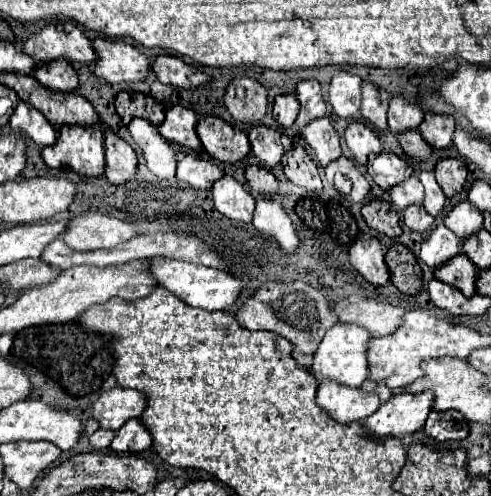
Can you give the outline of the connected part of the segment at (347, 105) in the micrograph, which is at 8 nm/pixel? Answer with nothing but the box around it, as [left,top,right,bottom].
[330,72,360,118]

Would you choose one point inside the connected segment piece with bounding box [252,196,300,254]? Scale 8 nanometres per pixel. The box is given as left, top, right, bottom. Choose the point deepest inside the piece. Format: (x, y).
(269, 218)

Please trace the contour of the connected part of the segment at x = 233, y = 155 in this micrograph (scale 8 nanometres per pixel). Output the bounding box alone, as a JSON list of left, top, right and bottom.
[196,118,252,162]

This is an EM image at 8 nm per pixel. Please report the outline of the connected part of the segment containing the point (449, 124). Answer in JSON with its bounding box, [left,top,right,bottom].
[420,114,454,150]

